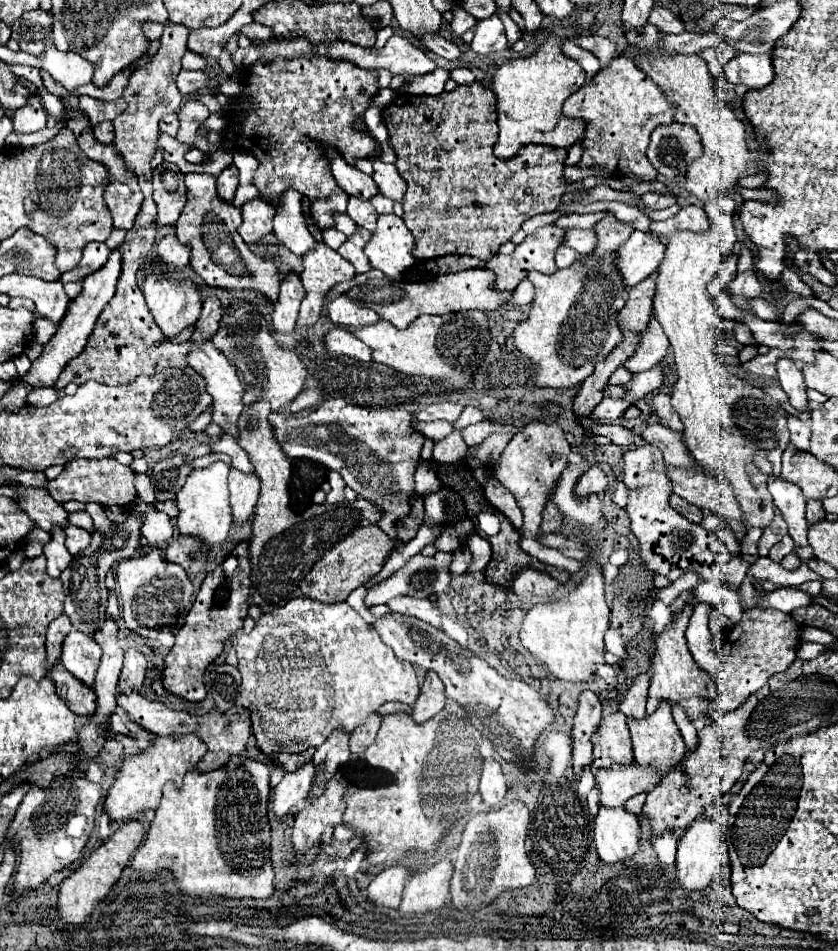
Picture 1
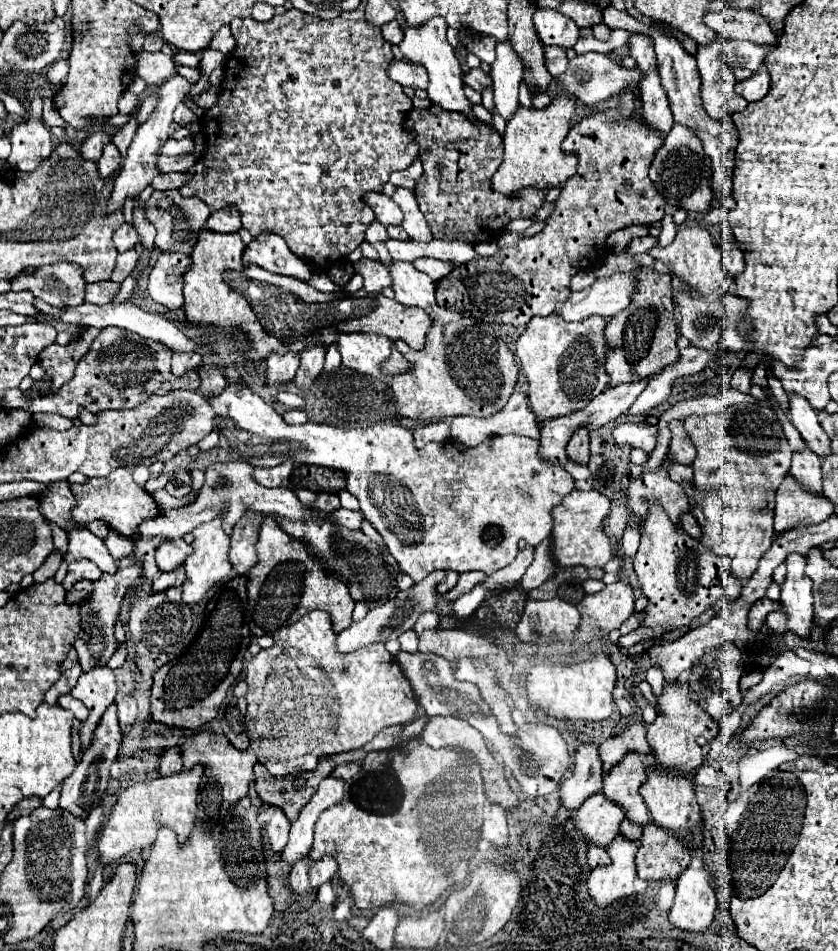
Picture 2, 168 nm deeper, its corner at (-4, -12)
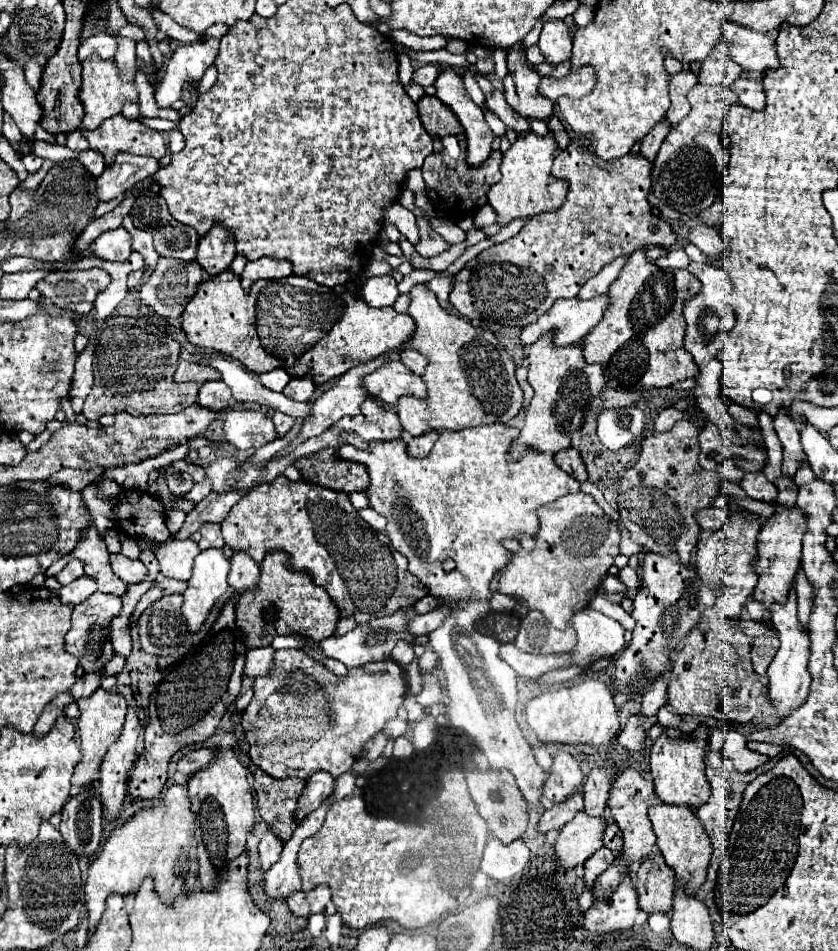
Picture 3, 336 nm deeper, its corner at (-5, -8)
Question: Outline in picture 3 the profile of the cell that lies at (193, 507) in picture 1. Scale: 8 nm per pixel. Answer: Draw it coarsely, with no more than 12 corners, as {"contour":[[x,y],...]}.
{"contour":[[221,549],[195,557],[183,593],[189,633],[199,631],[229,589]]}

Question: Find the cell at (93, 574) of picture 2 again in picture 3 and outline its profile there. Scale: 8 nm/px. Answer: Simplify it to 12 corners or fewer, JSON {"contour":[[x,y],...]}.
{"contour":[[83,575],[61,587],[65,605],[79,605],[97,591],[95,581]]}

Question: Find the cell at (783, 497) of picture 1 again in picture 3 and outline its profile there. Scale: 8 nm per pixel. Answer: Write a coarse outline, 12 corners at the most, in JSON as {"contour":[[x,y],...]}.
{"contour":[[795,585],[771,609],[779,651],[767,669],[775,715],[809,695],[809,635],[799,629]]}

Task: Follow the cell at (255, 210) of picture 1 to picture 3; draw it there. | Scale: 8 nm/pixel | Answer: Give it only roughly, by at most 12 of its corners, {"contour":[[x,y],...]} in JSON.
{"contour":[[259,261],[245,265],[241,285],[249,293],[257,279],[291,275],[289,261]]}

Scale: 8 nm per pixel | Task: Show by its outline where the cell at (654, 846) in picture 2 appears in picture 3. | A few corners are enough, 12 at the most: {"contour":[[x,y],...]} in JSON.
{"contour":[[663,857],[637,871],[639,907],[669,913],[675,877]]}

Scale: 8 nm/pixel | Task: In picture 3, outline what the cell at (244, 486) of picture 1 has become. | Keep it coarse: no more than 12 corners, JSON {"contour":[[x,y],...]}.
{"contour":[[233,553],[229,587],[235,593],[259,585],[259,565]]}

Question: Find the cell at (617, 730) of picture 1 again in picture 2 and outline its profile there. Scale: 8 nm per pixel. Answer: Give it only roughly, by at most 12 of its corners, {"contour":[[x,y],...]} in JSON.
{"contour":[[626,753],[604,773],[604,795],[638,825],[650,813],[638,793],[646,765]]}

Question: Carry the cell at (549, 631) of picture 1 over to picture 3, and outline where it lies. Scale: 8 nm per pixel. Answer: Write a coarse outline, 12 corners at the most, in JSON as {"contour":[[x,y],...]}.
{"contour":[[593,677],[527,705],[541,743],[605,749],[621,731],[609,687]]}

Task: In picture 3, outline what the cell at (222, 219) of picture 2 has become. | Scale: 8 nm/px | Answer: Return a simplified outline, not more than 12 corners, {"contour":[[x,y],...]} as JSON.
{"contour":[[227,229],[199,239],[197,263],[209,275],[223,273],[235,257]]}

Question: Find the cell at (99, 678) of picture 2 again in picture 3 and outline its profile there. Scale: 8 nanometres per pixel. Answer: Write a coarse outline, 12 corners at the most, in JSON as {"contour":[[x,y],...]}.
{"contour":[[97,689],[77,701],[83,761],[71,797],[93,791],[109,747],[119,739],[127,703]]}

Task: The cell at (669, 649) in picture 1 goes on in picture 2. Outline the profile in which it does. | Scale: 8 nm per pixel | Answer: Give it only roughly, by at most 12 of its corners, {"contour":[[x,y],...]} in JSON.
{"contour":[[668,681],[648,725],[656,763],[702,765],[720,721],[688,683]]}

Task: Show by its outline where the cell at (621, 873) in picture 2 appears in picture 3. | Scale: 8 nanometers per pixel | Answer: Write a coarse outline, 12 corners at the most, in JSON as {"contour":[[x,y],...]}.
{"contour":[[627,877],[583,917],[591,933],[627,931],[639,915]]}

